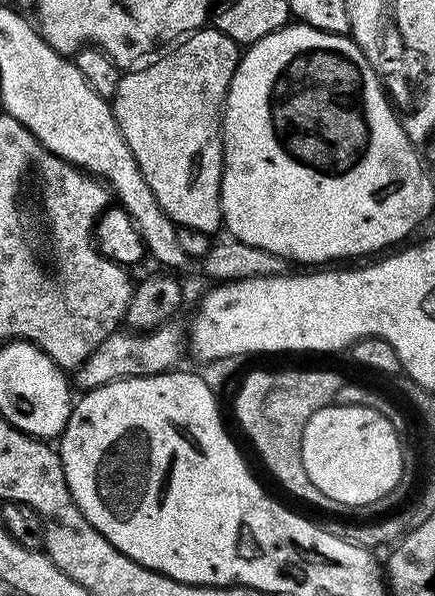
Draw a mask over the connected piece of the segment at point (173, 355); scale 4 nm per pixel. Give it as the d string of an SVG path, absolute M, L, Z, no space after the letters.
M178 322L161 324L151 332L119 330L104 338L104 342L100 342L100 346L92 350L92 354L73 373L72 380L77 387L78 384L82 387L83 393L88 393L117 380L155 376L177 369L182 352L184 356L184 328L183 325L181 328Z

